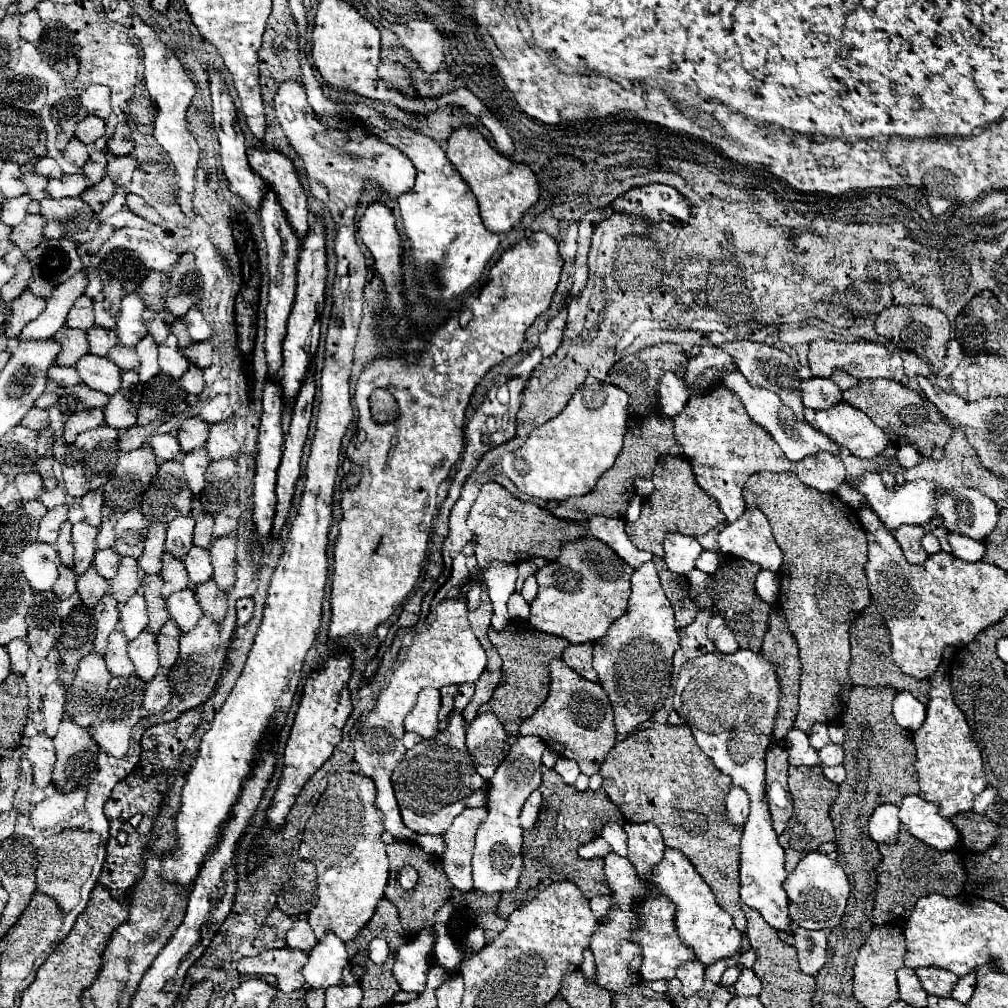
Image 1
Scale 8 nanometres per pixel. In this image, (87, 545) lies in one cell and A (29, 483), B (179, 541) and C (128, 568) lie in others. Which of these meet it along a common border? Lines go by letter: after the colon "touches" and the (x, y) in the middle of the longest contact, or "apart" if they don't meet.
A: apart
B: apart
C: apart

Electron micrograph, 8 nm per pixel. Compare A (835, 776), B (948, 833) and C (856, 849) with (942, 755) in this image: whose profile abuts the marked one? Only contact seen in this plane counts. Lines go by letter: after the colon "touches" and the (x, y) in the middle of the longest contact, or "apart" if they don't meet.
A: apart
B: touches (939, 807)
C: touches (914, 762)

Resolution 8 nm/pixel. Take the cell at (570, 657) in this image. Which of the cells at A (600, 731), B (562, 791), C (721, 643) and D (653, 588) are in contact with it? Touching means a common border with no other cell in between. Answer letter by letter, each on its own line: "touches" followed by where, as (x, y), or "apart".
A: touches (576, 671)
B: apart
C: apart
D: touches (592, 664)

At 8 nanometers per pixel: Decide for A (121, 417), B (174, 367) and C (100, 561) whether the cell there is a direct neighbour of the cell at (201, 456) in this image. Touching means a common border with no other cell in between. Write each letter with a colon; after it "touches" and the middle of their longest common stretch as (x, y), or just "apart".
A: apart
B: apart
C: apart

